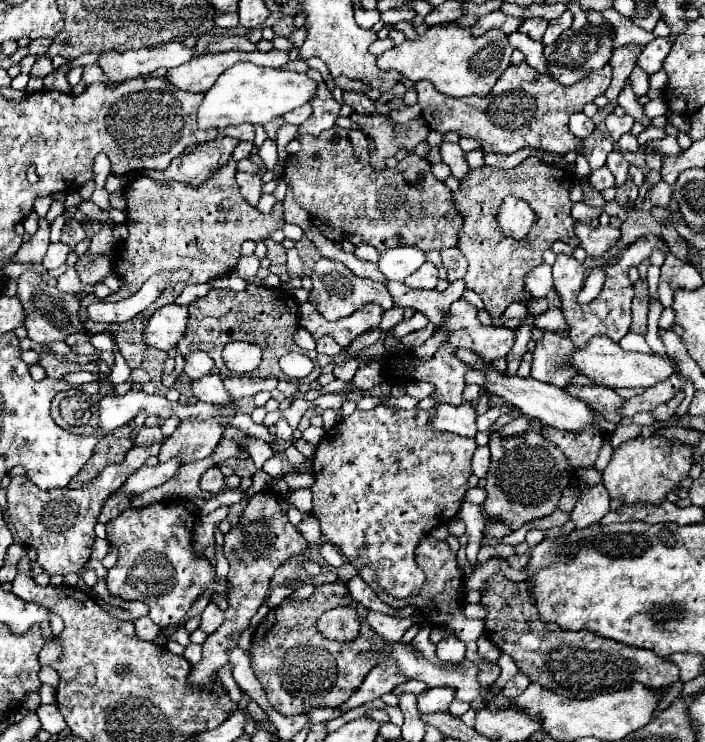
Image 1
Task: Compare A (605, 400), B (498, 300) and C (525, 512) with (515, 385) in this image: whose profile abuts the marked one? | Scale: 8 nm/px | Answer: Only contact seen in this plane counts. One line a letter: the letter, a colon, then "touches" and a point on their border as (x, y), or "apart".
A: touches (580, 399)
B: apart
C: touches (538, 421)

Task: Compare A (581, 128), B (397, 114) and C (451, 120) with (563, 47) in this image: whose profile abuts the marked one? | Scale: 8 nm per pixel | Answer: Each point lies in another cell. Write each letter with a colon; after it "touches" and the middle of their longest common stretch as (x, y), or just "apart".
A: apart
B: apart
C: touches (579, 79)

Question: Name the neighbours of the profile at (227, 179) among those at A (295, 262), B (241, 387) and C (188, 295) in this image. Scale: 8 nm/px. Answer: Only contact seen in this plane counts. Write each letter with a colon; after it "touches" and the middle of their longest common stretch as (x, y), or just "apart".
A: apart
B: apart
C: touches (197, 283)

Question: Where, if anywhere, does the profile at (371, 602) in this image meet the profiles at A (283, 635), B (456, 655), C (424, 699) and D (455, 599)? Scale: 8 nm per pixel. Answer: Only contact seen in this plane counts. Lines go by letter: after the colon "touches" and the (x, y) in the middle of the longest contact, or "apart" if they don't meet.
A: touches (355, 599)
B: apart
C: apart
D: touches (377, 593)

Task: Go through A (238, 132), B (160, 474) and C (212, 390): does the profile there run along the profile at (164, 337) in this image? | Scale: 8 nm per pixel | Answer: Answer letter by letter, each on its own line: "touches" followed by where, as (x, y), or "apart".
A: apart
B: apart
C: apart

